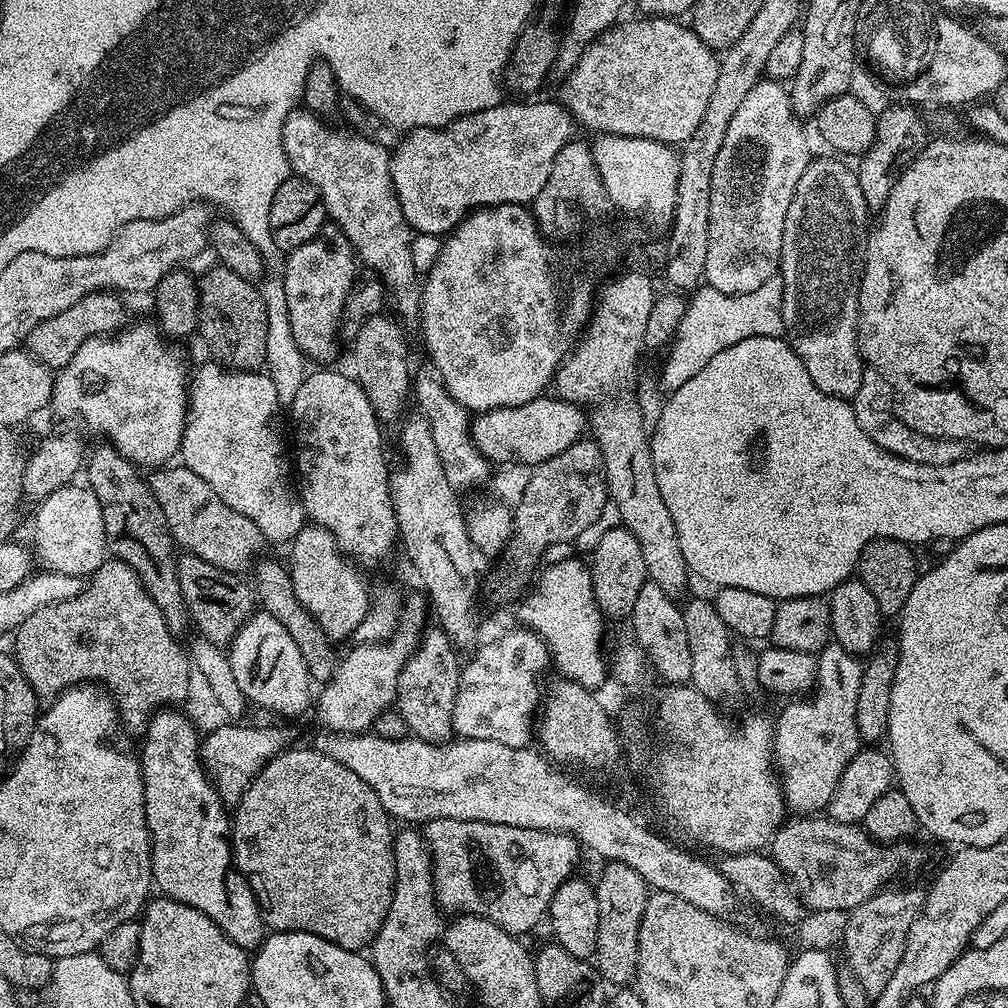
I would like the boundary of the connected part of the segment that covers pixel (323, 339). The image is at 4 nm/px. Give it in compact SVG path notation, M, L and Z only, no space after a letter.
M328 226L310 242L287 253L282 283L286 294L286 310L290 330L300 352L309 361L332 360L336 356L336 331L345 319L344 303L356 284L358 257L345 232Z

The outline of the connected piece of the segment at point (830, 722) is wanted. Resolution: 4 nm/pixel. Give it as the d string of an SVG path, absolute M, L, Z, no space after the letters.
M829 642L816 656L816 686L810 695L785 703L784 713L775 717L772 760L785 805L793 813L816 814L819 808L827 809L846 766L861 751L855 710L862 676L861 661L841 644Z

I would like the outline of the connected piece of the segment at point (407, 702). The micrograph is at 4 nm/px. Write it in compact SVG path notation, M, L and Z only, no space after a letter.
M439 626L430 628L423 633L420 643L416 646L416 651L406 662L406 666L398 678L398 711L406 720L408 731L415 739L424 740L427 744L447 744L454 736L454 708L455 700L459 696L462 660L456 657L457 649L451 638L444 633L444 629Z

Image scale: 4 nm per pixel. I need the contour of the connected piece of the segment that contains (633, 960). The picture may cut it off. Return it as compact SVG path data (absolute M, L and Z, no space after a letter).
M614 860L603 865L600 877L594 880L596 897L598 898L598 942L594 953L594 963L600 969L600 975L612 986L628 986L636 979L636 971L640 969L640 922L650 895L650 889L642 874L632 870L620 860Z

